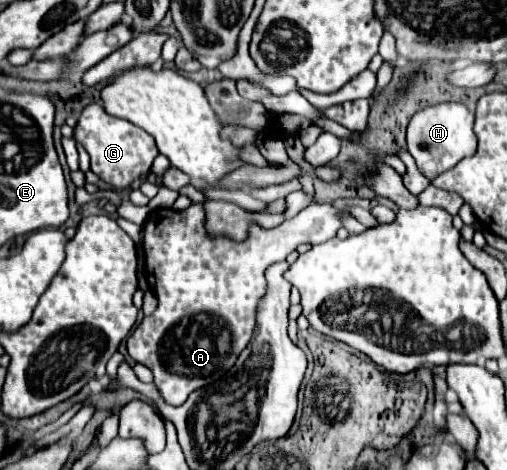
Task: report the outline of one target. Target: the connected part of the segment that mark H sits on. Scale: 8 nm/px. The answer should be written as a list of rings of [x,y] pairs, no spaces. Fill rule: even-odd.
[[[440,103],[418,111],[408,125],[408,151],[414,157],[420,173],[432,181],[442,175],[442,171],[454,169],[464,157],[474,155],[476,135],[472,125],[474,115],[462,103]]]

